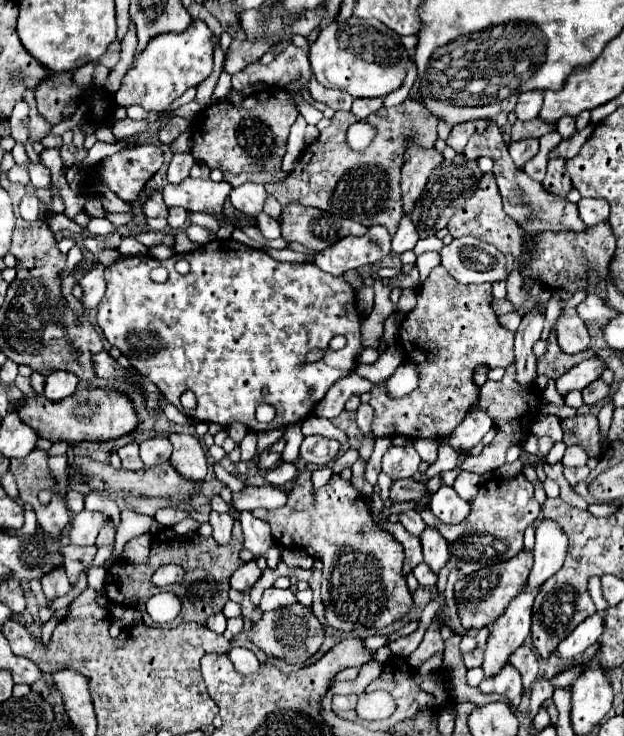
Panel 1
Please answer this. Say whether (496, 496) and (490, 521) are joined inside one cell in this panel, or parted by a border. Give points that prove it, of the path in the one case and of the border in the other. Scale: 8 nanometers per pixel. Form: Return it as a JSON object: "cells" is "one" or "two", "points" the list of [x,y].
{"cells":"one","points":[[494,509]]}

